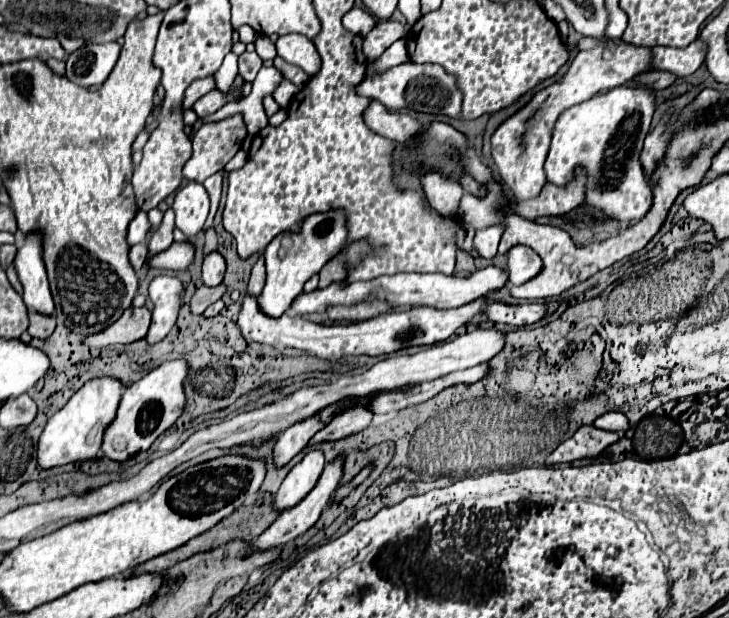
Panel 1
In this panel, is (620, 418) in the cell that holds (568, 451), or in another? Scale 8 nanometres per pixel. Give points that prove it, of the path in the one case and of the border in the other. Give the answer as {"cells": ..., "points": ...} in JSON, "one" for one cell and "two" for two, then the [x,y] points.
{"cells":"two","points":[[594,424],[595,428],[598,429],[605,429],[606,431],[617,431],[622,433]]}

